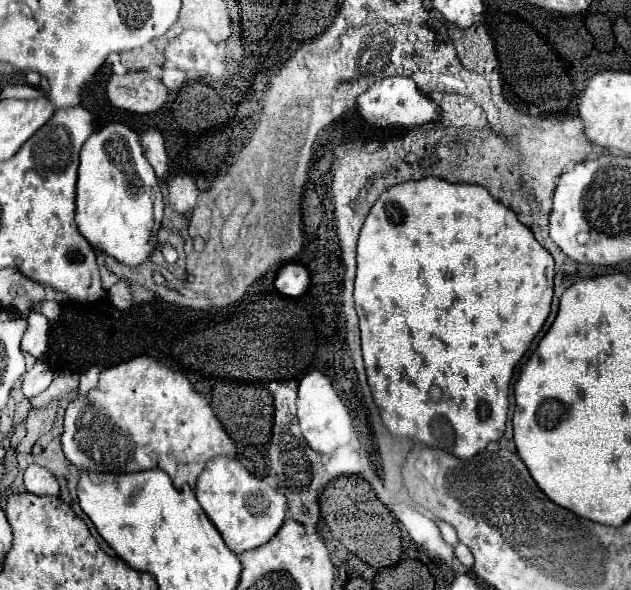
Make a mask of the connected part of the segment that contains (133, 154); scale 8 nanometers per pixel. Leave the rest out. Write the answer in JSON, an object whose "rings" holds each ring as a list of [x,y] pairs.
{"rings":[[[110,123],[102,127],[100,131],[94,131],[88,141],[84,143],[80,151],[80,167],[78,167],[78,185],[76,185],[76,225],[82,237],[86,241],[114,257],[116,261],[128,265],[128,267],[138,267],[142,265],[158,247],[158,229],[162,225],[162,215],[164,215],[164,199],[162,199],[162,189],[158,185],[158,179],[154,175],[152,165],[148,163],[144,155],[144,147],[140,143],[140,137],[136,131],[132,131],[124,123]]]}

